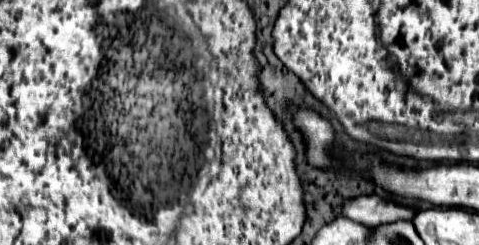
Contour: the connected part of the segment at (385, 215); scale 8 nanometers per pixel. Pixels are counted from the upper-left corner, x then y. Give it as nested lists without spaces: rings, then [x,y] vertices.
[[[358,196],[342,204],[342,216],[364,226],[378,226],[394,220],[412,220],[414,210],[386,202],[380,196]]]

